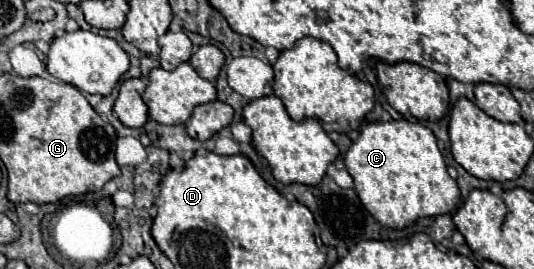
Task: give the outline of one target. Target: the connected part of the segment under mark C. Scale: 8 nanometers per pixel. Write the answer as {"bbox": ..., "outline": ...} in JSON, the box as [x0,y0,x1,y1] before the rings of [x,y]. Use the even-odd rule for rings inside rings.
{"bbox":[344,122,460,228],"outline":[[[370,122],[360,130],[358,140],[344,156],[348,174],[354,178],[354,188],[372,214],[386,228],[404,228],[424,216],[440,216],[454,212],[460,202],[460,188],[446,172],[446,162],[438,150],[436,136],[430,128],[408,122]]]}

